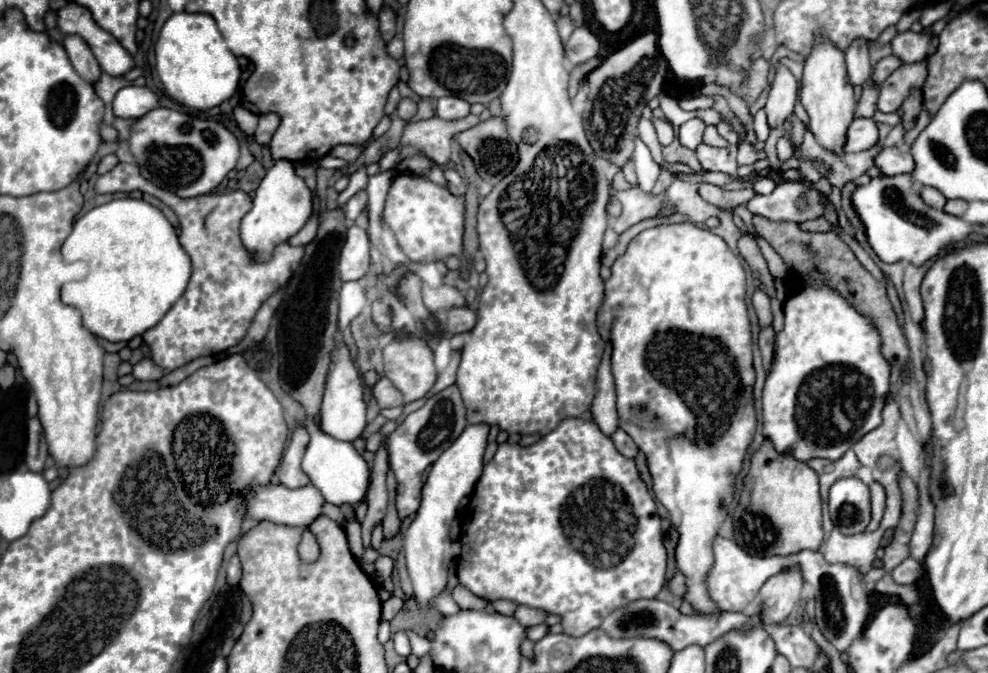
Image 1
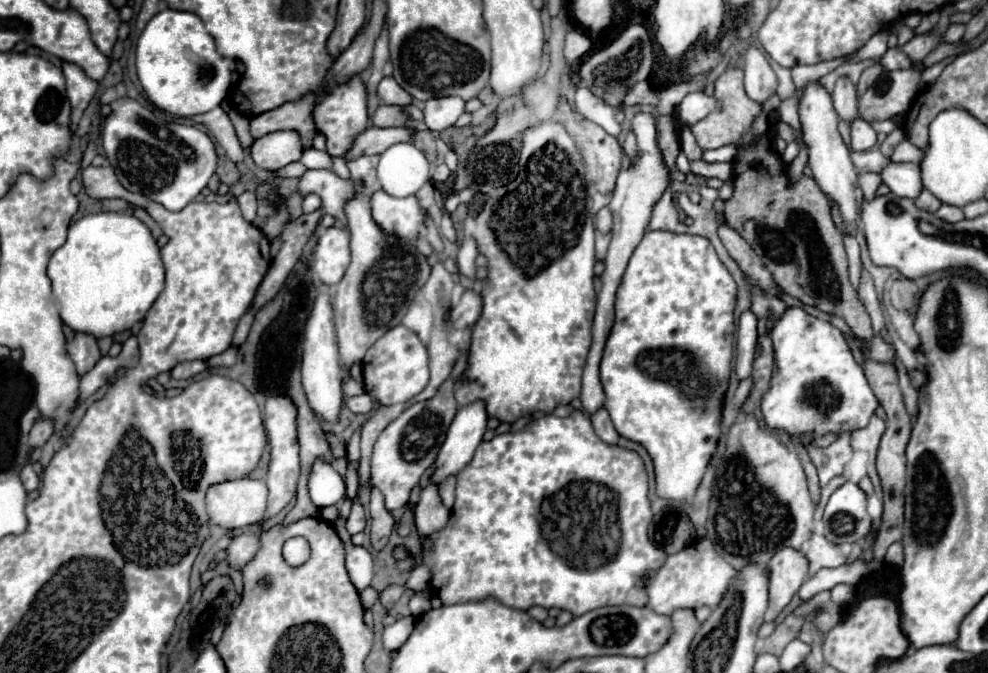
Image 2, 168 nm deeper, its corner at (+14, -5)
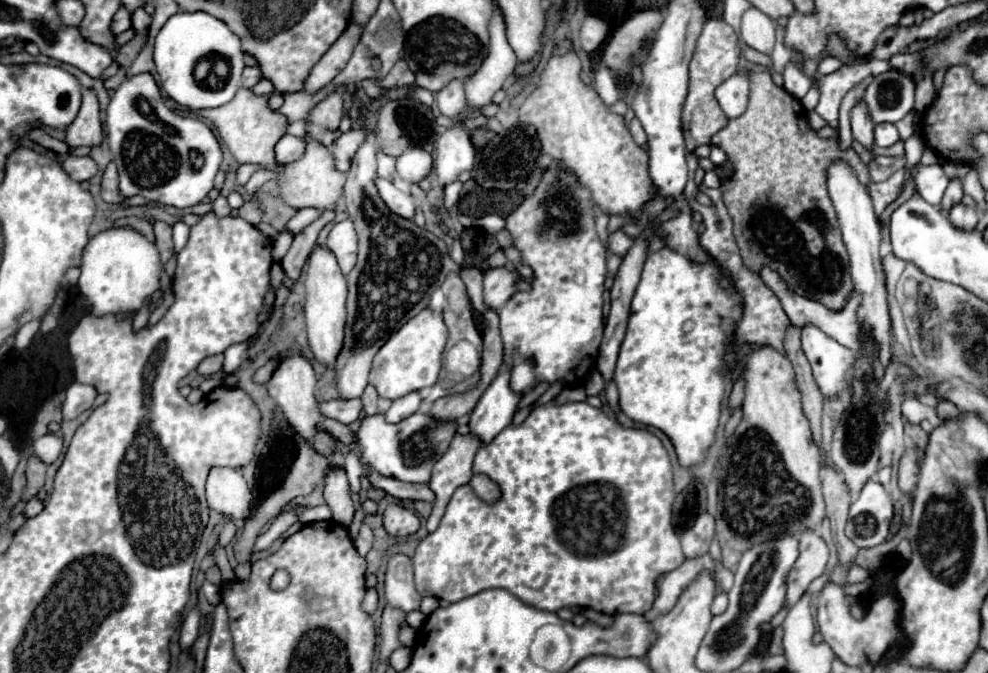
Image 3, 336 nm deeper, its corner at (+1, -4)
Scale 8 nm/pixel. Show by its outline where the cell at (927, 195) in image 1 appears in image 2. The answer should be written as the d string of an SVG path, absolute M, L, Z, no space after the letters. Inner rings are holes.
M922 190L914 202L920 210L926 210L926 212L936 212L942 206L942 202L936 196L932 196L928 190Z

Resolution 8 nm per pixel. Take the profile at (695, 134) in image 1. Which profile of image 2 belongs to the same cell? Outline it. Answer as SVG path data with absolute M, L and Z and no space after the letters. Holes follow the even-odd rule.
M692 92L680 102L676 118L678 118L680 126L692 128L702 118L706 118L712 110L716 110L716 106L718 104L716 104L716 100L712 96L706 96L704 92Z

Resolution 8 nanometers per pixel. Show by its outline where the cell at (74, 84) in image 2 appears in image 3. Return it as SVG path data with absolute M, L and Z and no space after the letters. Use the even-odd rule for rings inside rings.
M91 89L83 91L83 103L75 121L67 127L67 143L71 147L97 147L105 139L97 95Z

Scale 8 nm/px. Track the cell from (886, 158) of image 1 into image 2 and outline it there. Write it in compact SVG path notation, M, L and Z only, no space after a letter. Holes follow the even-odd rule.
M888 162L888 166L884 166L880 170L880 176L882 176L882 182L890 188L890 192L900 196L900 198L912 198L914 200L922 190L918 164Z

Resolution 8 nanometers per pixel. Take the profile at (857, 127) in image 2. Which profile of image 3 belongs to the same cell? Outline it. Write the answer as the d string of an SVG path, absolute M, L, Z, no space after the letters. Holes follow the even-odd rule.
M881 123L875 125L875 145L879 147L891 147L899 141L899 131L893 123Z

